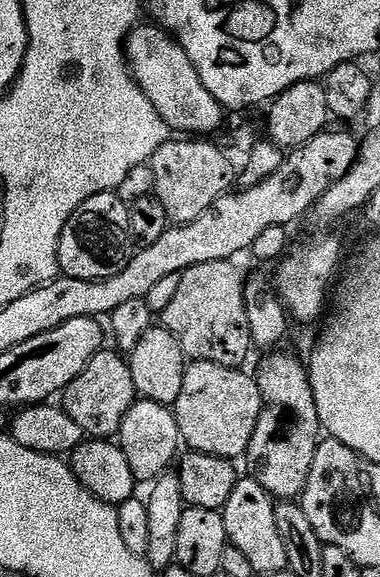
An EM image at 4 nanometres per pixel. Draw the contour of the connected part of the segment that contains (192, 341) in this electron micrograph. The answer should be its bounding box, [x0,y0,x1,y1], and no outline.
[160,260,252,368]

